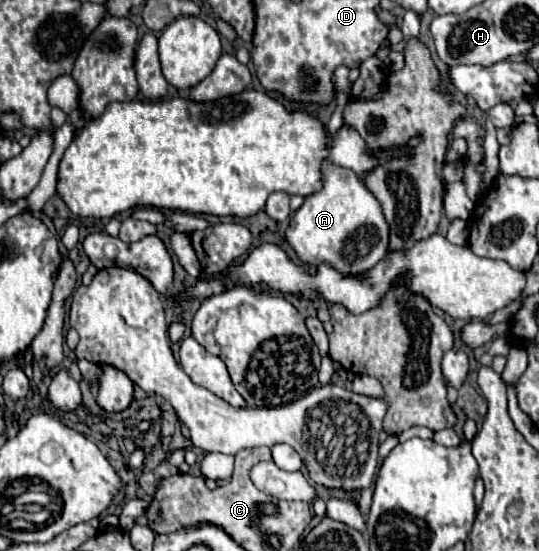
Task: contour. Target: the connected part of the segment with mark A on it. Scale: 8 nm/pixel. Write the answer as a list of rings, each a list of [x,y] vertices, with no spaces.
[[[323,164],[323,188],[305,198],[301,208],[293,212],[285,230],[287,244],[307,266],[329,264],[343,276],[363,276],[387,254],[389,228],[377,198],[355,176],[355,172]]]

